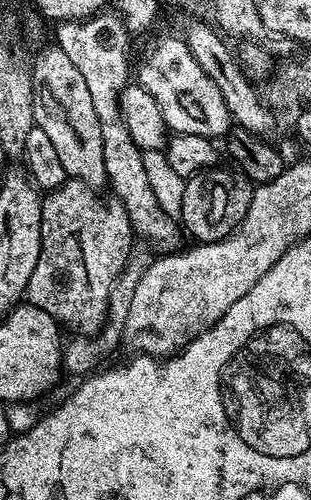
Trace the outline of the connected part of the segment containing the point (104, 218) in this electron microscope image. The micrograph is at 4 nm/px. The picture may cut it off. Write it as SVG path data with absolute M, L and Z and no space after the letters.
M68 178L56 191L42 196L41 257L37 257L37 269L29 277L25 299L30 306L45 309L71 333L102 332L109 318L111 288L128 270L131 239L136 238L129 213L118 199L111 197L106 203L99 194L82 179Z

